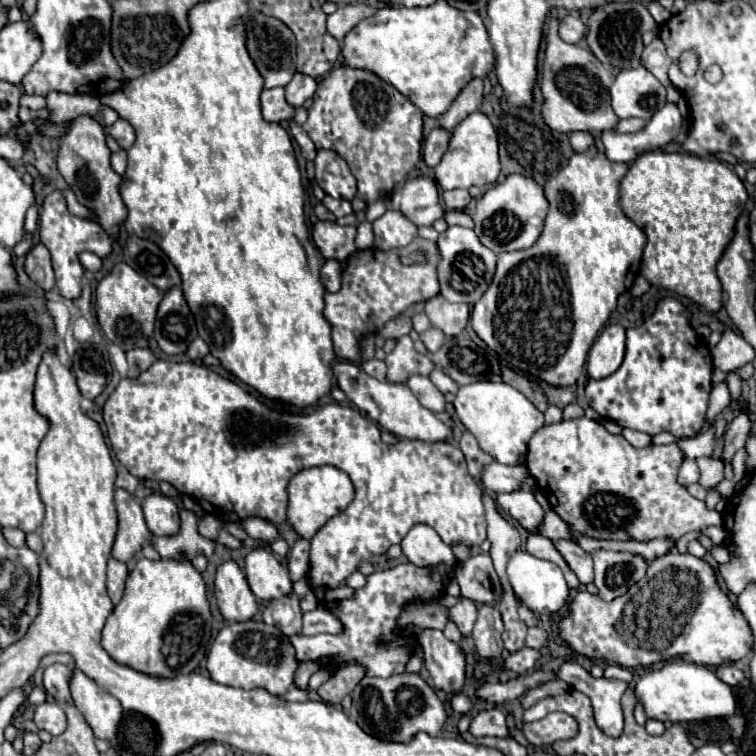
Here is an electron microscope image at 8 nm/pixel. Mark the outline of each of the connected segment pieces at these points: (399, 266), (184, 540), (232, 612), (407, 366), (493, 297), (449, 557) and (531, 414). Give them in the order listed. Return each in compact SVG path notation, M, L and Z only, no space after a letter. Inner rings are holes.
M414 238L406 248L398 250L356 250L346 260L346 270L342 272L342 288L338 292L324 294L324 316L332 326L334 352L340 360L360 364L360 338L366 334L376 334L388 320L404 314L404 310L416 302L426 302L440 292L436 266L440 262L436 242ZM416 250L426 252L426 264L422 266L404 266L400 256L408 256Z
M180 510L180 530L174 536L156 536L154 548L162 558L190 560L198 554L214 554L216 542L198 534L198 520L192 512Z
M234 560L224 562L216 572L214 596L218 600L220 614L228 622L246 622L258 612L256 598Z
M402 336L396 342L396 348L386 356L386 366L388 366L388 382L396 384L406 384L410 376L420 374L420 376L430 376L434 370L432 360L426 354L418 354L414 350L414 344L410 336Z
M590 146L586 152L574 154L568 166L544 184L550 202L548 216L540 238L526 250L502 252L490 288L474 304L470 322L474 332L508 364L530 372L550 386L572 386L582 374L588 350L600 328L616 308L616 300L626 292L640 270L646 234L622 214L618 206L620 180L626 164L610 162L602 152Z
M416 524L408 530L402 538L402 552L416 566L436 566L442 562L446 566L456 566L450 546L444 544L428 524Z
M486 380L460 386L454 408L460 422L476 436L482 450L492 454L502 464L518 464L518 458L526 452L530 438L544 424L542 412L526 396L504 382Z

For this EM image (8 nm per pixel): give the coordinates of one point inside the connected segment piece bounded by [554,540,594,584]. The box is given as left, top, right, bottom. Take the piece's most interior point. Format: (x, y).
(580, 561)

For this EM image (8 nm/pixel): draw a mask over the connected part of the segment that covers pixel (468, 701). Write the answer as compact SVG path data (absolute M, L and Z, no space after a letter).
M454 694L454 696L452 696L452 708L454 708L456 712L468 714L468 712L472 710L472 706L474 706L474 700L472 700L472 698L468 698L468 696L464 696L464 694Z

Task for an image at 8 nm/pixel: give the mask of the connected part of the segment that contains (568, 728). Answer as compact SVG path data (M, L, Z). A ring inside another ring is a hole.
M552 712L534 724L524 724L522 732L532 746L544 746L574 738L578 734L578 722L566 712Z

